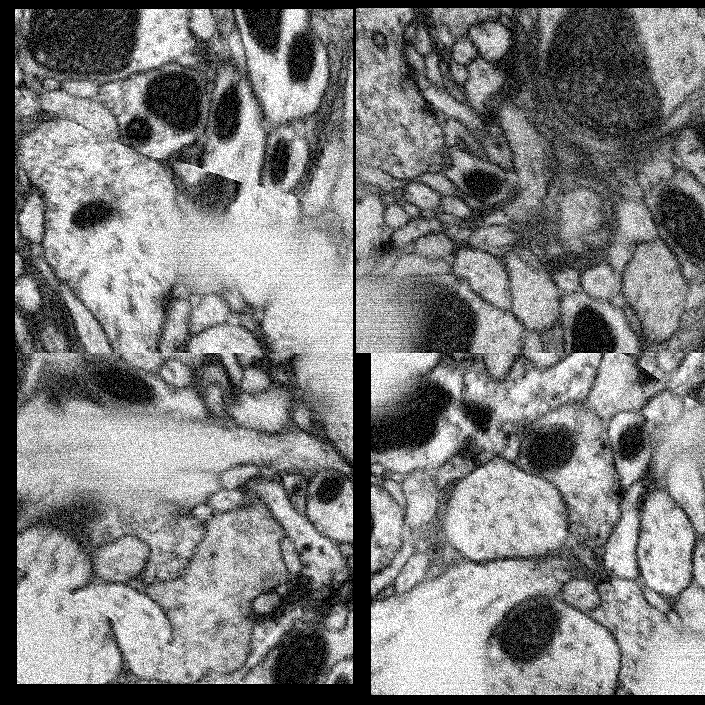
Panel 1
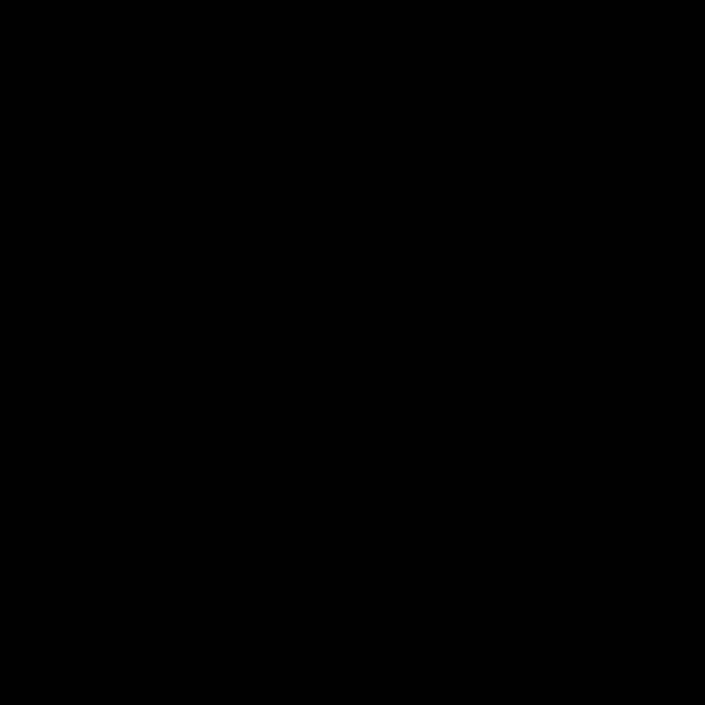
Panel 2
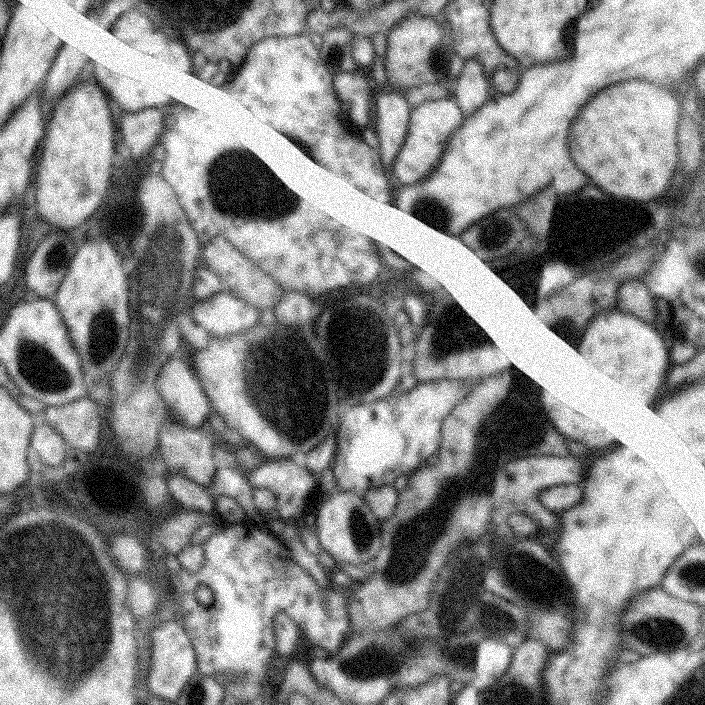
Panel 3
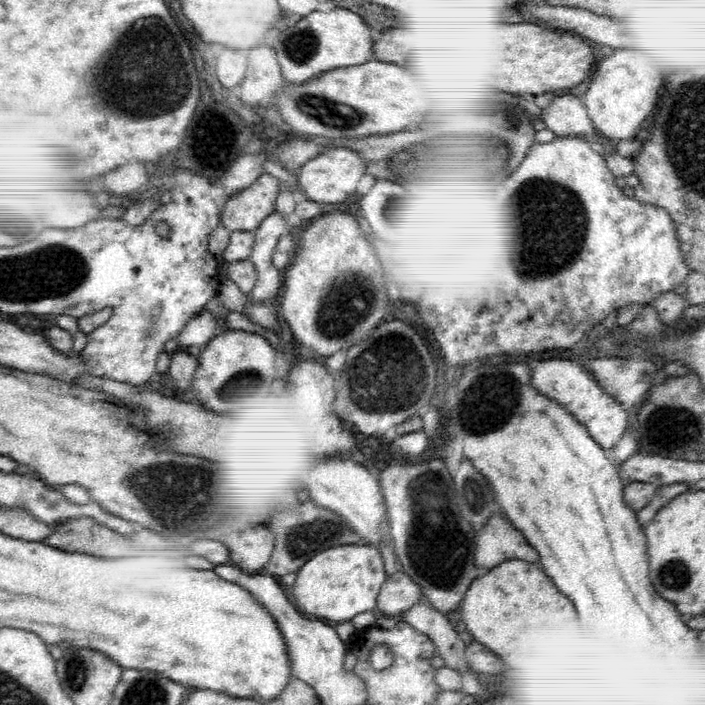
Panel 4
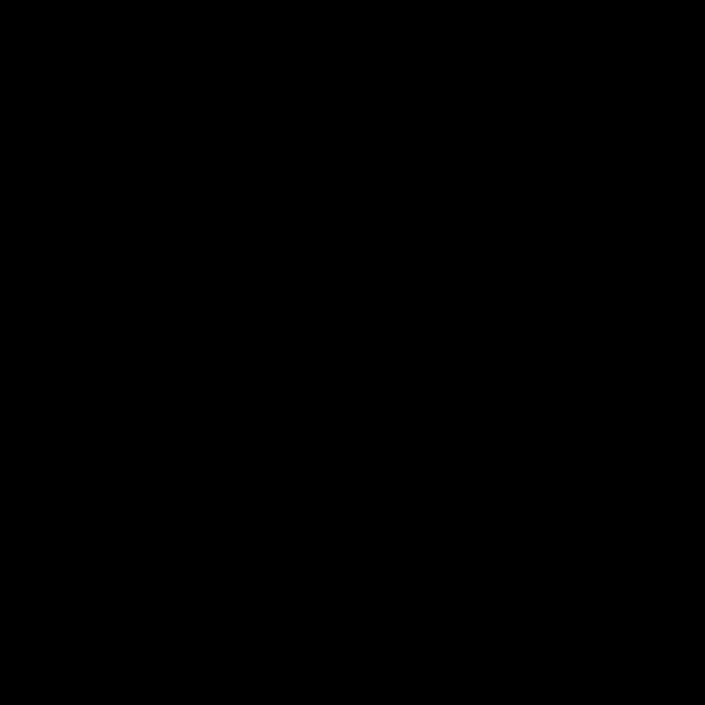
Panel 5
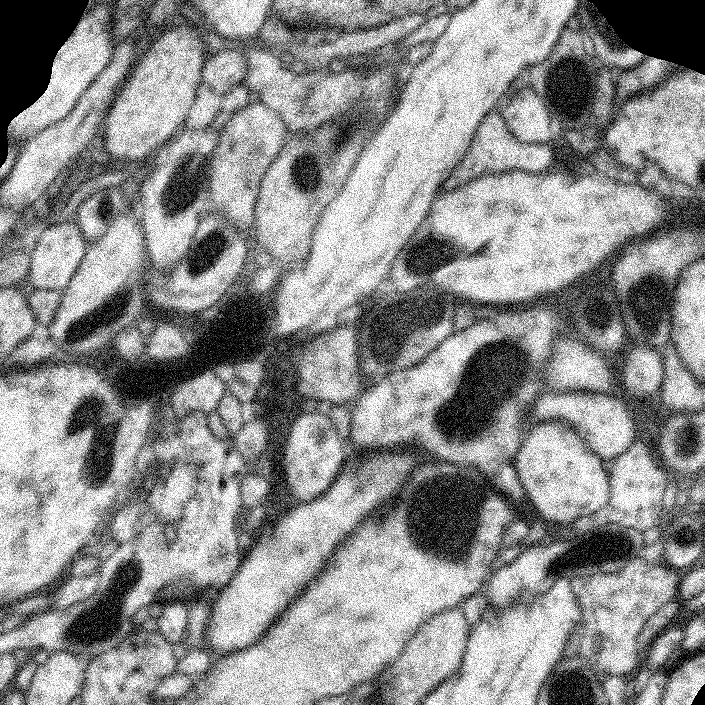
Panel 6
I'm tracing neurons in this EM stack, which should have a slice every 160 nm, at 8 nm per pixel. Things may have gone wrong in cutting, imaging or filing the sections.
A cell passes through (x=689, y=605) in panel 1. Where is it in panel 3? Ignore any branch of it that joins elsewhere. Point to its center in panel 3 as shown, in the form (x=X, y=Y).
(x=416, y=53)

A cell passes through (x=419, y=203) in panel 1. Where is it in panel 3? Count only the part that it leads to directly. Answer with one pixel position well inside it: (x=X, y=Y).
(x=192, y=497)

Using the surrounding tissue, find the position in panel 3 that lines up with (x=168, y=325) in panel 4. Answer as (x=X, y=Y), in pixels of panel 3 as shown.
(x=301, y=573)

